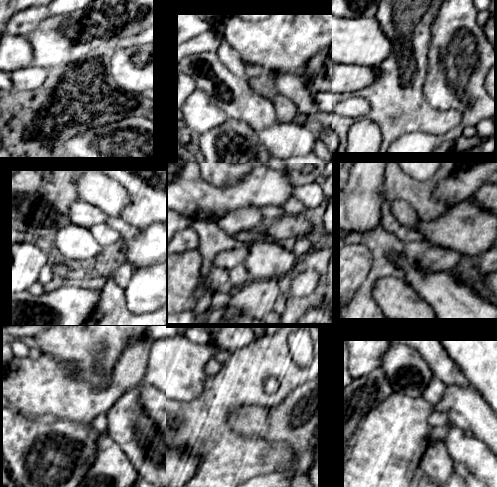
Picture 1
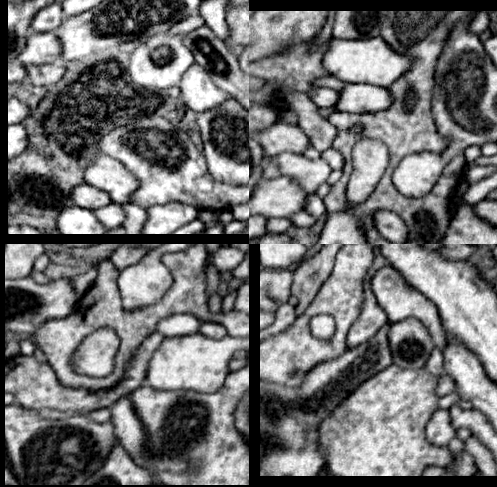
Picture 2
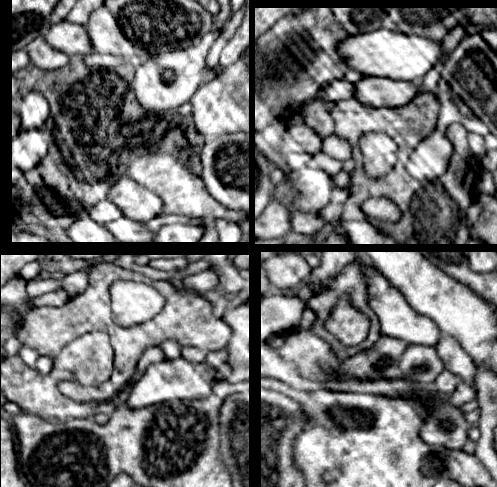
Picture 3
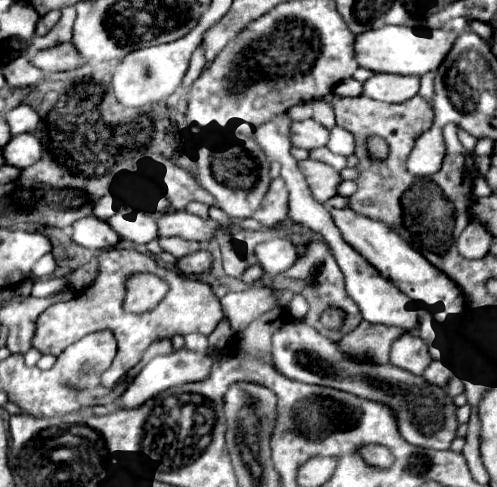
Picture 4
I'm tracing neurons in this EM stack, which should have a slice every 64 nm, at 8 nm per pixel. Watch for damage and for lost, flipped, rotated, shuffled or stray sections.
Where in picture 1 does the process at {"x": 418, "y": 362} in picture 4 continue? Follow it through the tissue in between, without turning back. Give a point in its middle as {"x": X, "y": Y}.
{"x": 408, "y": 373}

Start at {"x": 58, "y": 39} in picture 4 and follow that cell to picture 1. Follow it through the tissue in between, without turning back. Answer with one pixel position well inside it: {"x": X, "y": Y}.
{"x": 72, "y": 0}

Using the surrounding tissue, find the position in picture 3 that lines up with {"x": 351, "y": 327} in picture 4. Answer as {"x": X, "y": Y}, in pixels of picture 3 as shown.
{"x": 368, "y": 337}

